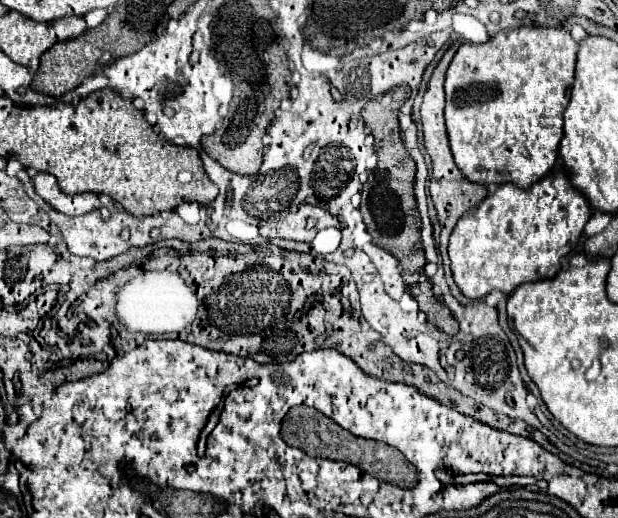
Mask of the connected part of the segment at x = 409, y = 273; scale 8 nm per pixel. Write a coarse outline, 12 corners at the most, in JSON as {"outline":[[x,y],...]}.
{"outline":[[366,102],[378,168],[360,212],[374,244],[402,264],[428,320],[458,332],[424,274],[416,162],[400,138],[398,110]]}

